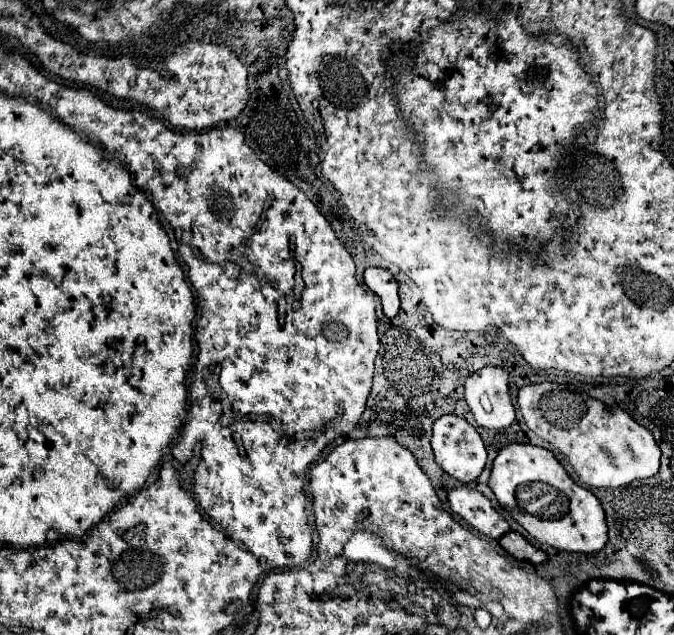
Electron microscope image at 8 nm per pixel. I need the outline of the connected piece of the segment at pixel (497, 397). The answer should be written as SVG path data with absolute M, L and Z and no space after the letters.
M486 366L466 378L466 404L478 426L502 430L514 422L514 406L508 392L508 372Z

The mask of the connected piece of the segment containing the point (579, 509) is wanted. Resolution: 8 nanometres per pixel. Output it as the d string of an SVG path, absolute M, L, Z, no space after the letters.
M532 444L504 446L492 464L488 484L500 506L506 508L512 518L540 544L584 554L604 548L608 540L608 528L598 498L590 490L578 486L550 450Z

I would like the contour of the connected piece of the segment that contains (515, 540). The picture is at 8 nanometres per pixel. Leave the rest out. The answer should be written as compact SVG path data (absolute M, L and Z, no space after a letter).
M506 532L502 538L500 538L500 546L512 554L514 558L518 560L528 560L532 564L542 564L546 562L546 554L542 550L538 550L536 546L532 546L522 534L518 532Z

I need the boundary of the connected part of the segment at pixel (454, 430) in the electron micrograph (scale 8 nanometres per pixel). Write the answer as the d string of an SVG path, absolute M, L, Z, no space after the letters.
M442 416L434 422L434 434L432 434L432 450L436 456L438 466L448 472L450 476L454 476L460 482L474 482L484 464L486 464L486 448L484 442L480 438L480 434L476 432L474 426L470 426L462 416Z

